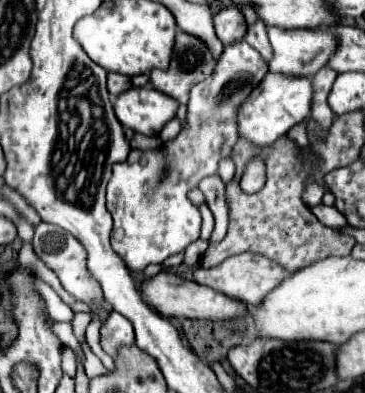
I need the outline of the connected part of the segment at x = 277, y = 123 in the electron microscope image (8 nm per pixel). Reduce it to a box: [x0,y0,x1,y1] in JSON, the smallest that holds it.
[237,73,311,145]

